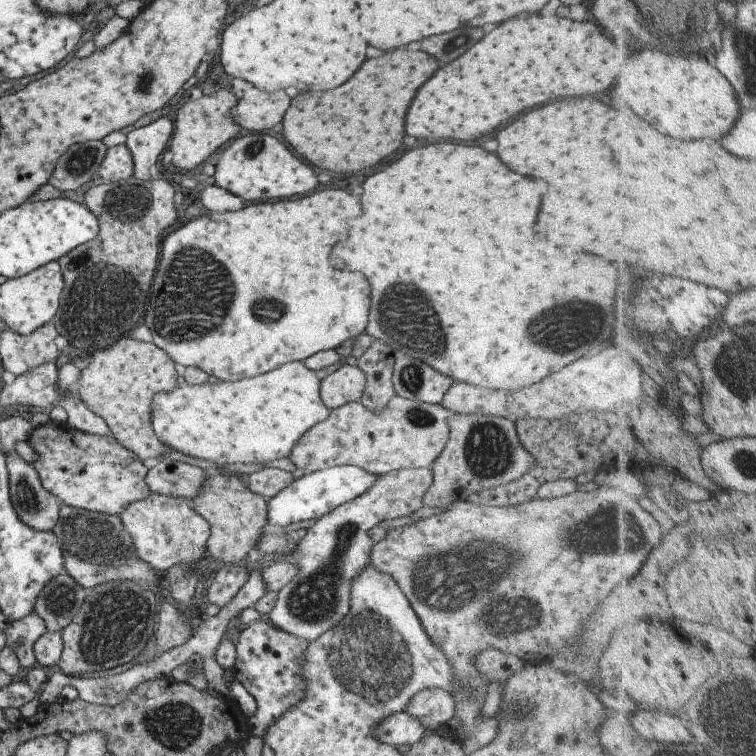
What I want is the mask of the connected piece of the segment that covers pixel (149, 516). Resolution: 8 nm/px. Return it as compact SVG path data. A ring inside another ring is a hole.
M150 493L145 499L128 504L117 516L132 538L135 556L139 557L145 564L151 565L156 572L166 571L177 562L192 564L205 554L206 540L210 533L209 525L204 518L201 518L200 514L194 511L188 500Z

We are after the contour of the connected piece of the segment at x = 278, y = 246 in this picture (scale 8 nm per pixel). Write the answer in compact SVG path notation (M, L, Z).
M319 190L311 192L305 198L297 200L275 200L275 202L245 203L236 211L201 213L185 224L169 231L161 242L161 258L151 282L151 298L147 302L147 310L143 316L145 326L151 330L153 344L161 348L175 364L195 366L203 370L207 376L215 376L217 380L239 380L247 376L255 376L267 372L279 364L291 360L305 360L308 356L337 348L347 338L353 338L363 333L369 310L369 282L361 278L361 274L345 274L345 270L333 270L327 264L329 248L347 236L347 222L359 214L359 204L343 190Z

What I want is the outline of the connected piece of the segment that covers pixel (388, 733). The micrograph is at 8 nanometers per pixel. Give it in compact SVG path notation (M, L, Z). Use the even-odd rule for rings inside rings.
M404 712L391 713L385 717L376 727L372 728L372 734L376 735L381 743L389 745L415 744L420 741L424 731L429 727L422 727L421 723Z

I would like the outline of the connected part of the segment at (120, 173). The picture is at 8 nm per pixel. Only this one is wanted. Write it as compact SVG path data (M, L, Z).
M123 144L107 148L96 174L106 183L107 181L119 182L125 180L133 172L134 168L130 152Z

